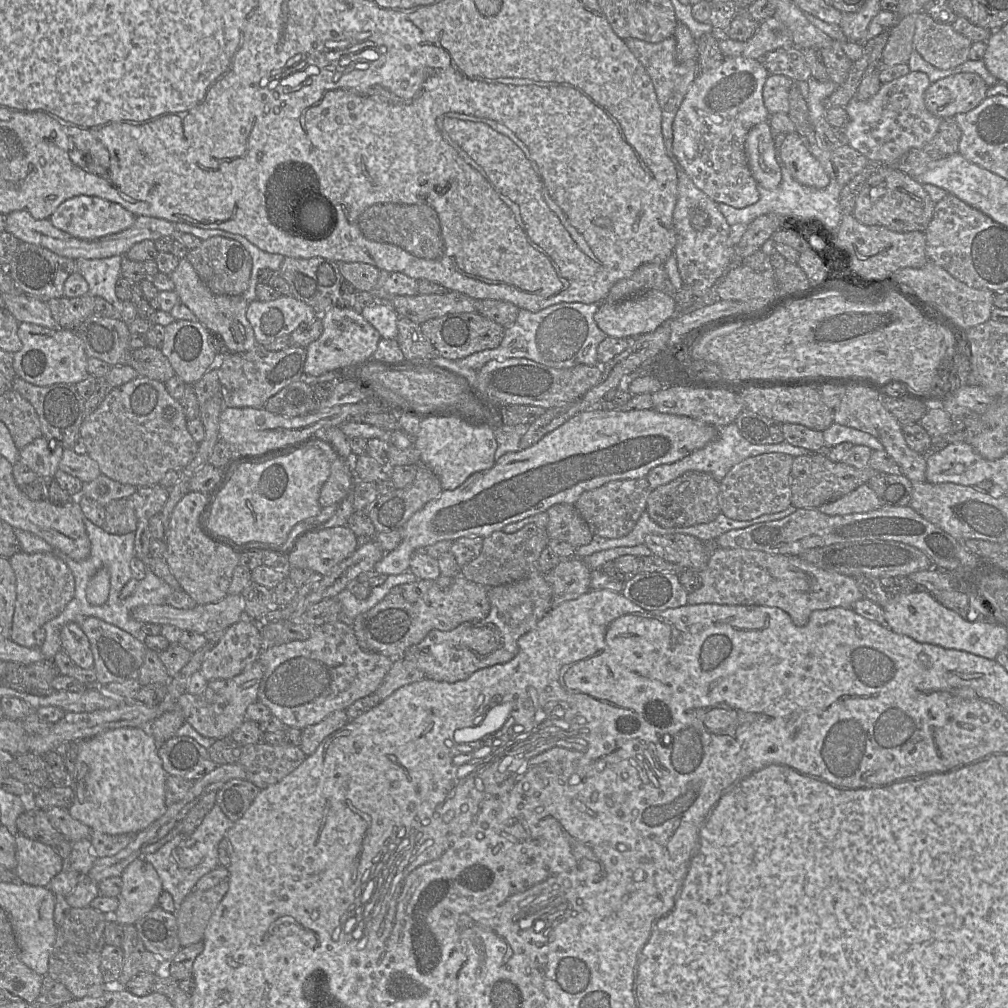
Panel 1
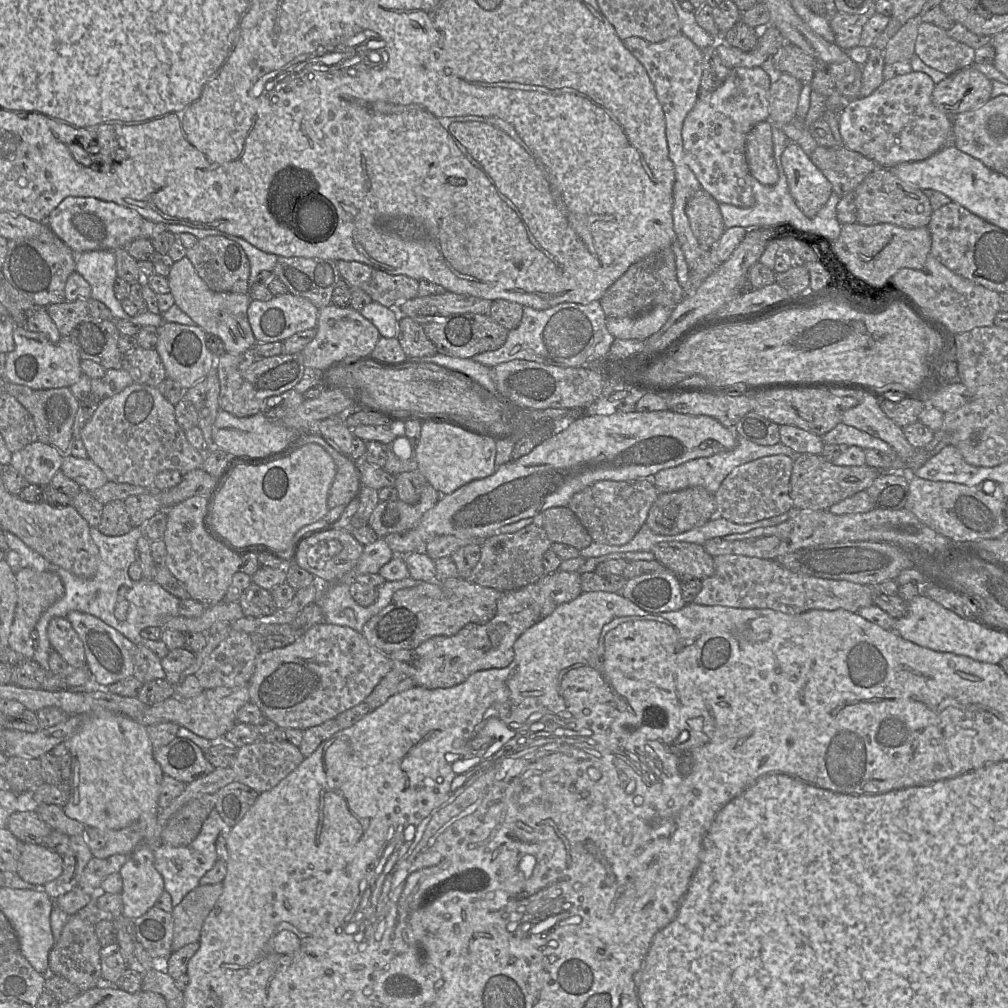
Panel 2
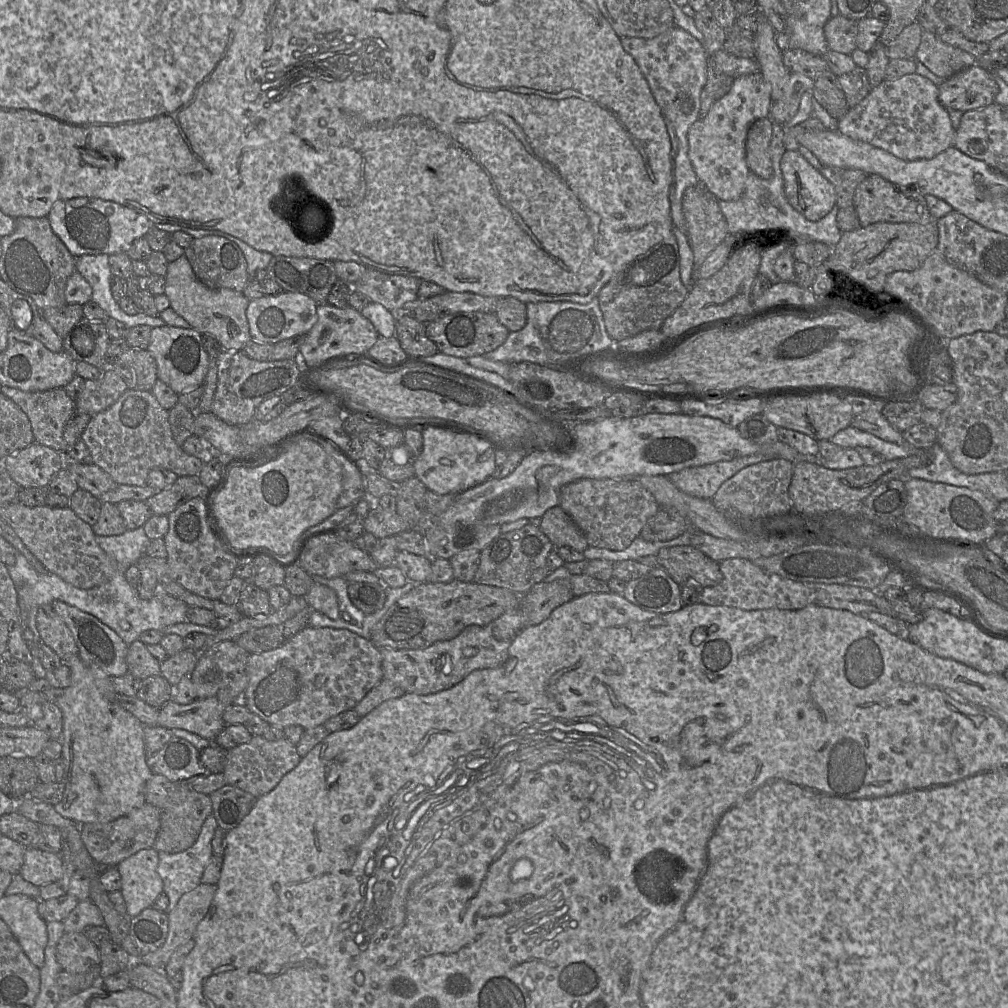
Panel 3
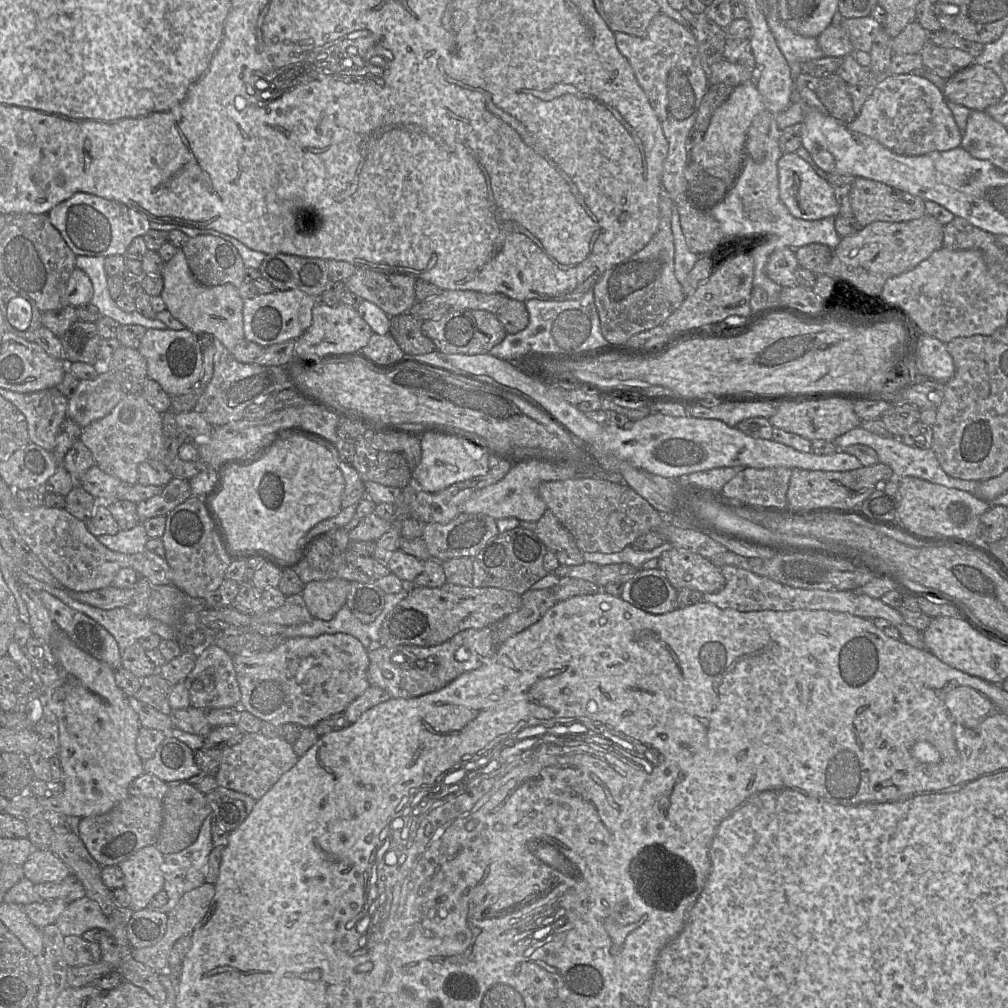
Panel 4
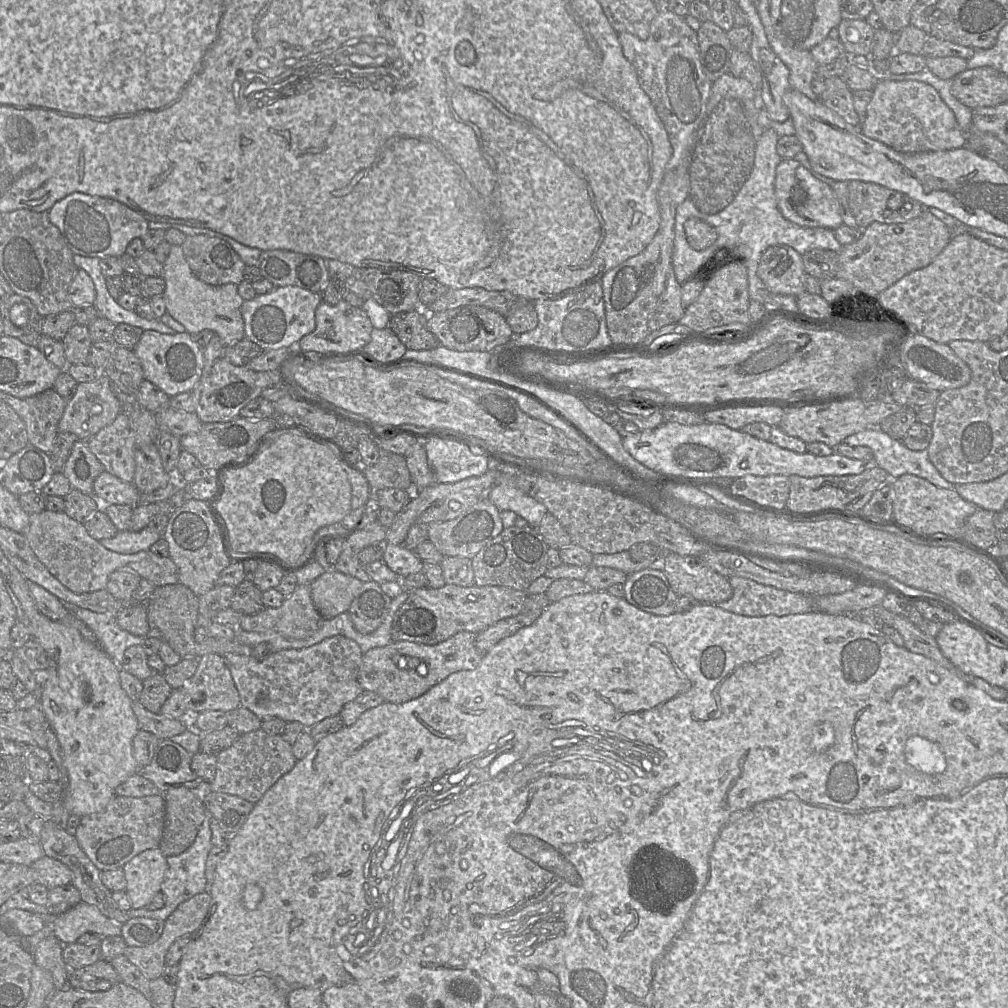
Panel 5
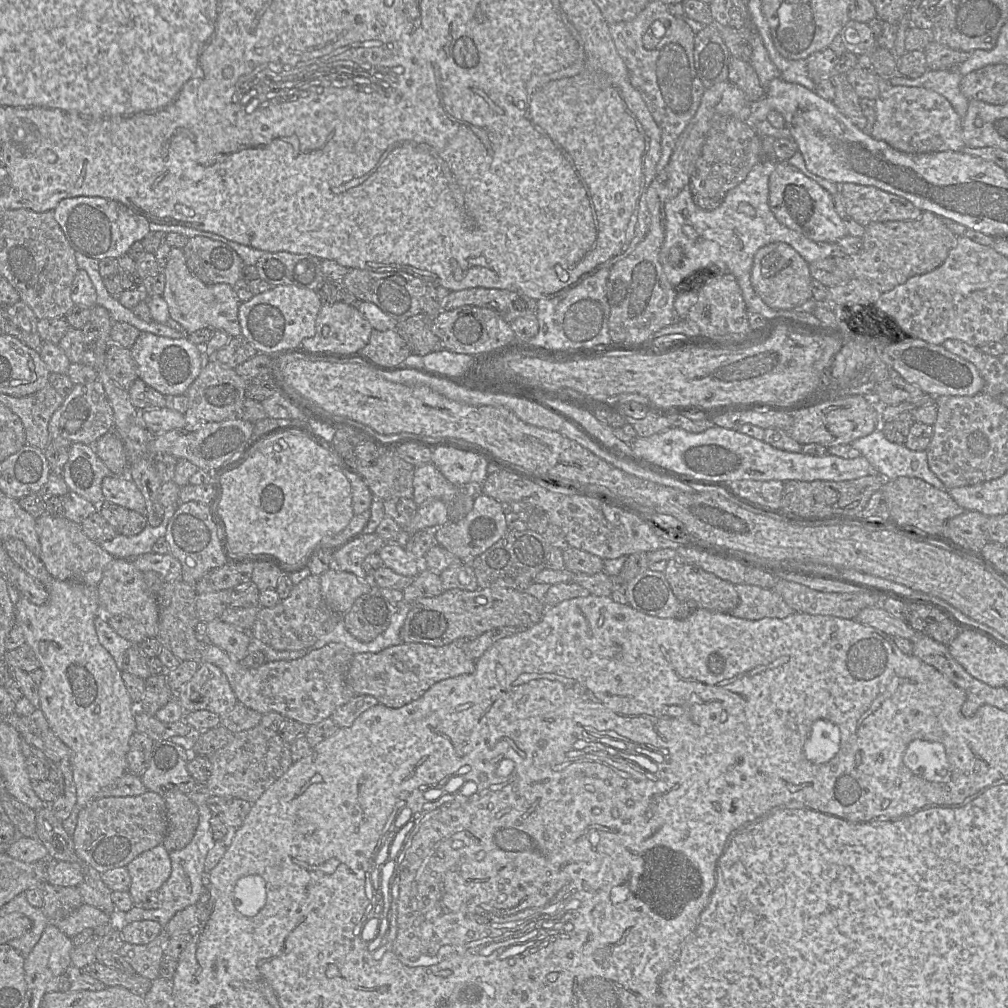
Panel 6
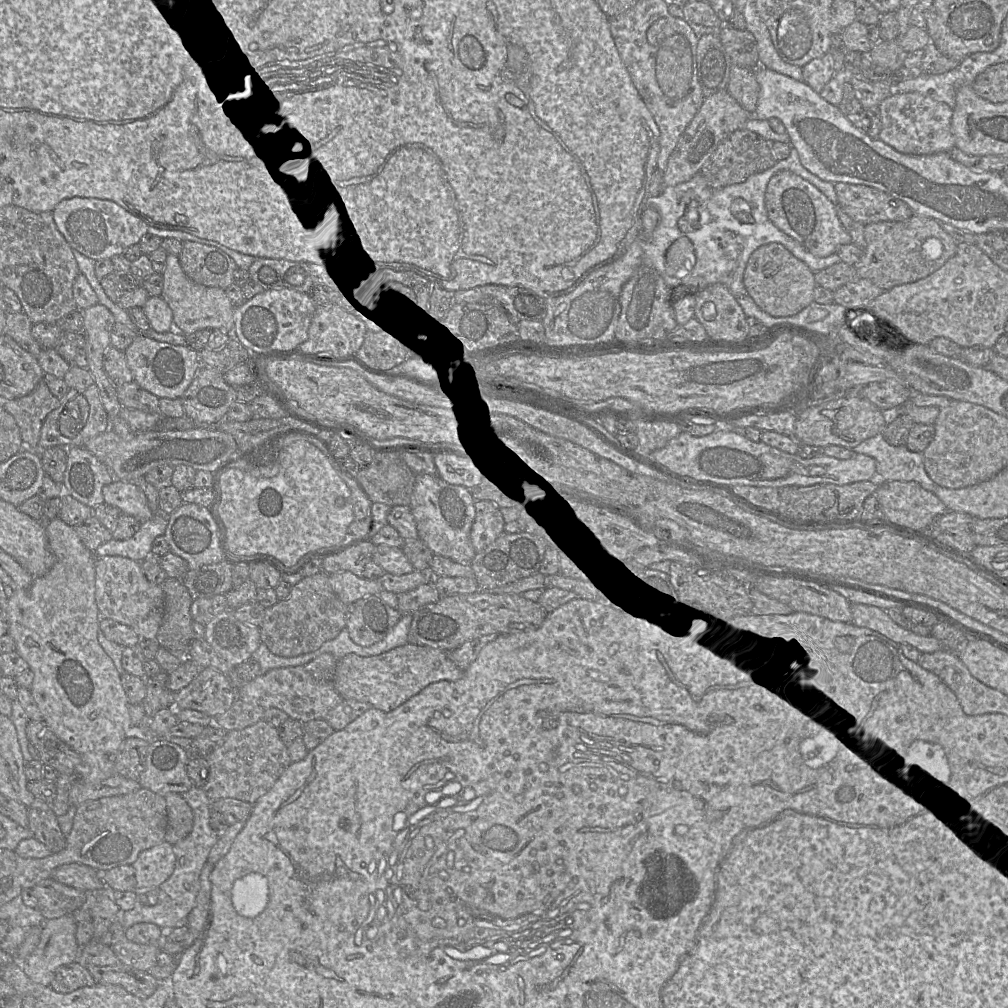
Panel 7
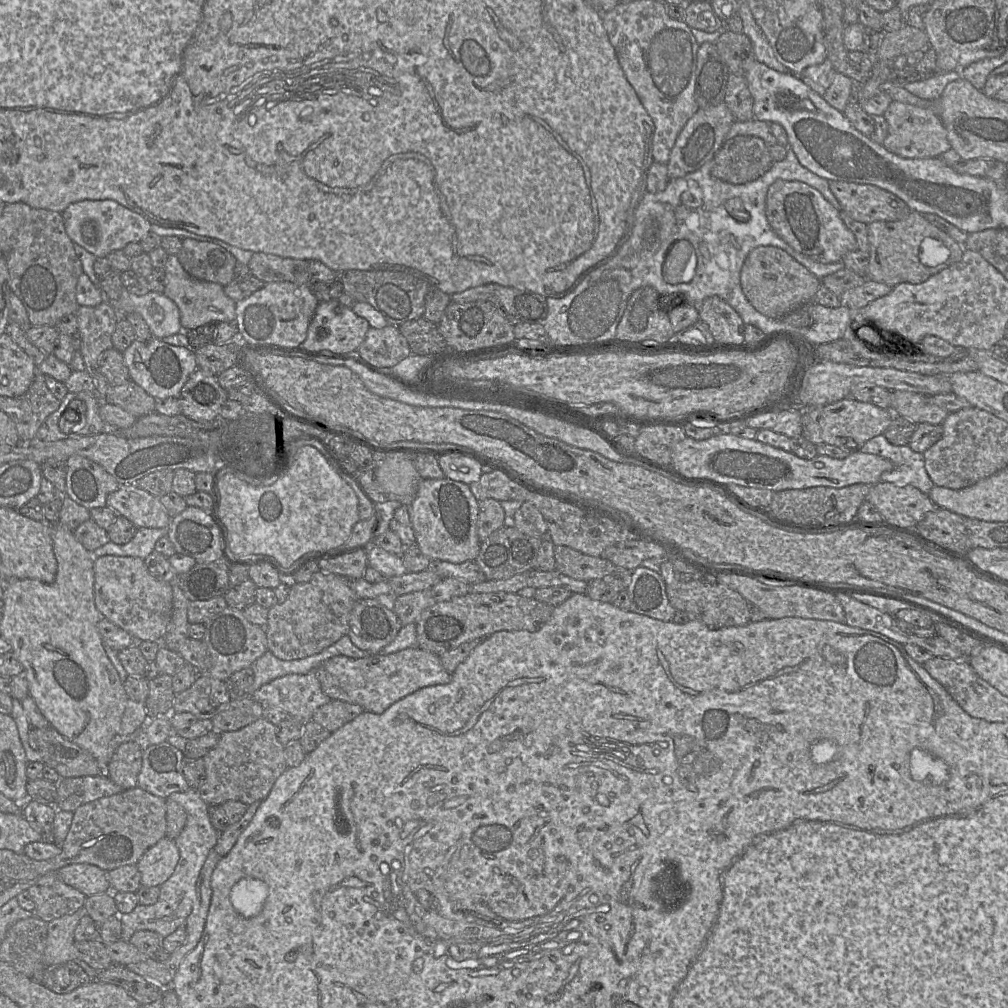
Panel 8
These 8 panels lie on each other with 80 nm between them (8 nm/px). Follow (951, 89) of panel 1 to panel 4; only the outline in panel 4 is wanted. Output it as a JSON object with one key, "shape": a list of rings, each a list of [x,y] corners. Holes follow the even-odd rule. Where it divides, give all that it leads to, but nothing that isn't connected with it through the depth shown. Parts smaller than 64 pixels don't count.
{"shape":[[[974,63],[947,79],[942,93],[946,101],[985,111],[1000,102],[1005,87],[993,70]]]}

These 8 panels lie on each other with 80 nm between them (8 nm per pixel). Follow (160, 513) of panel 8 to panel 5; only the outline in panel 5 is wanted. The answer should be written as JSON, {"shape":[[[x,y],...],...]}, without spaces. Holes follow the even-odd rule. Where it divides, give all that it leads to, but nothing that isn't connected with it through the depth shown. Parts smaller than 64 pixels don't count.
{"shape":[[[105,471],[94,480],[93,493],[101,505],[119,504],[133,508],[138,505],[140,494],[133,483],[124,482]]]}

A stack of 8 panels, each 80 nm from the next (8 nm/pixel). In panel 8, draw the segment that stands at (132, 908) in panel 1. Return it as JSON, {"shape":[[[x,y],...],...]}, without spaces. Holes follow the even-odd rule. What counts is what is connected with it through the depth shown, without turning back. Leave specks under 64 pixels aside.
{"shape":[[[164,837],[150,847],[136,864],[141,874],[141,886],[160,886],[173,874],[179,861],[175,841]]]}

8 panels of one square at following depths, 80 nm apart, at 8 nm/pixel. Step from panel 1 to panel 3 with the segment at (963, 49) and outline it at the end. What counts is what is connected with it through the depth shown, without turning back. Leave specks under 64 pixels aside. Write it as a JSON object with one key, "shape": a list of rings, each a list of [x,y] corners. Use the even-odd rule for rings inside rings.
{"shape":[[[925,30],[922,32],[916,60],[943,79],[975,65],[977,61],[968,52],[944,43],[939,35]]]}

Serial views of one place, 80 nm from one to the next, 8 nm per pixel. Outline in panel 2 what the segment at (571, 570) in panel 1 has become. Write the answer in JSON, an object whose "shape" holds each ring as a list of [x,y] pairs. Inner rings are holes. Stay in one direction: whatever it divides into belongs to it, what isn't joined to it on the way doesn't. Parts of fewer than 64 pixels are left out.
{"shape":[[[557,571],[544,575],[536,584],[541,597],[540,620],[582,593],[579,572]]]}

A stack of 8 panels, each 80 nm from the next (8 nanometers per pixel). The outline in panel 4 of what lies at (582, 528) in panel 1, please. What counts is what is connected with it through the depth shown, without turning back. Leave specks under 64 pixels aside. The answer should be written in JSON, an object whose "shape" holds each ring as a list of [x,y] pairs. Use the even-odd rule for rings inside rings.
{"shape":[[[549,509],[537,521],[535,534],[546,545],[548,551],[580,552],[572,534]]]}

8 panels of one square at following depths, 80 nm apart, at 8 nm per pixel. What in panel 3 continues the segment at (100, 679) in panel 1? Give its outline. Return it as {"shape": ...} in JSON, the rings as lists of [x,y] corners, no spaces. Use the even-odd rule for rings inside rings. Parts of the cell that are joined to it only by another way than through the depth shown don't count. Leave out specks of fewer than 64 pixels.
{"shape":[[[55,600],[51,607],[69,628],[78,647],[78,655],[86,665],[98,668],[110,677],[122,676],[128,672],[126,654],[129,646],[115,631],[95,616],[62,601]]]}

